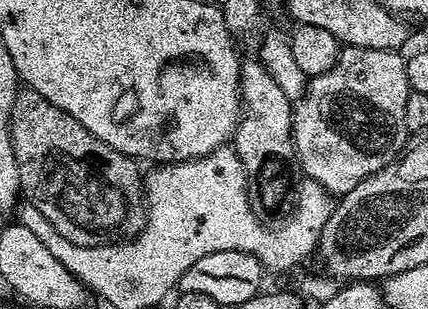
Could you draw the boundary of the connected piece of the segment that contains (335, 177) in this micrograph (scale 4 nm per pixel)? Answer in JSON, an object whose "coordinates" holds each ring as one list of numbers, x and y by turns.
{"coordinates":[[359,46,339,49,338,62,328,72,309,79,305,94,292,106,294,158,302,165,307,179,320,184,331,196,341,196,391,165,407,145,404,108,411,93,406,58,399,51]]}

